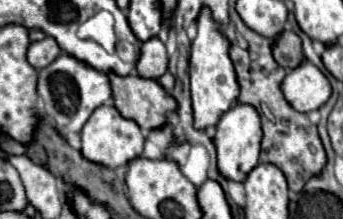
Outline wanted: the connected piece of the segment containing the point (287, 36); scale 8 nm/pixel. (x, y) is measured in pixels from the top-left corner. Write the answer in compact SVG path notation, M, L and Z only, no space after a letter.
M280 32L274 42L272 42L272 52L274 52L274 58L276 62L282 66L282 68L294 68L296 64L300 64L304 60L304 54L302 54L302 42L300 38L294 34L294 32Z

